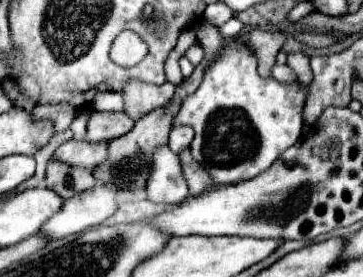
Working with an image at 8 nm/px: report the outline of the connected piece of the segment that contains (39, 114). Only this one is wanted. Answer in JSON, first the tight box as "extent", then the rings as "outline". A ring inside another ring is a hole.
{"extent":[33,103,82,131],"outline":[[[56,103],[56,105],[37,105],[33,108],[34,119],[49,119],[54,123],[56,131],[64,131],[70,127],[72,119],[82,113],[82,109],[70,105],[70,103]]]}

